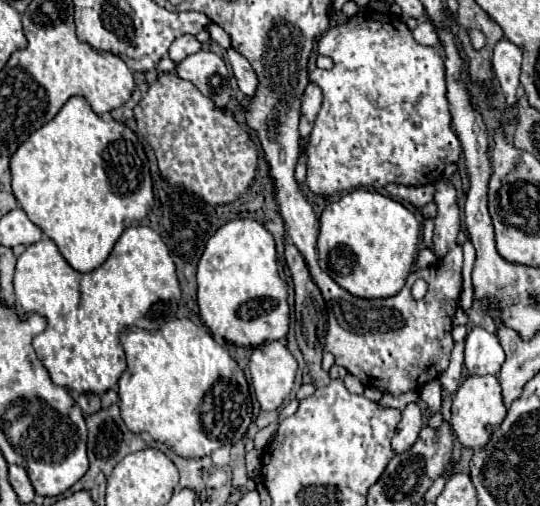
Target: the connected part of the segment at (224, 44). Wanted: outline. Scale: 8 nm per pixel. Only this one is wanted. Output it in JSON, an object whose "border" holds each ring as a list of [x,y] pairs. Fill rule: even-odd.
{"border":[[[212,21],[208,25],[208,31],[210,33],[210,37],[216,41],[222,48],[228,49],[231,46],[230,37],[221,27]]]}

